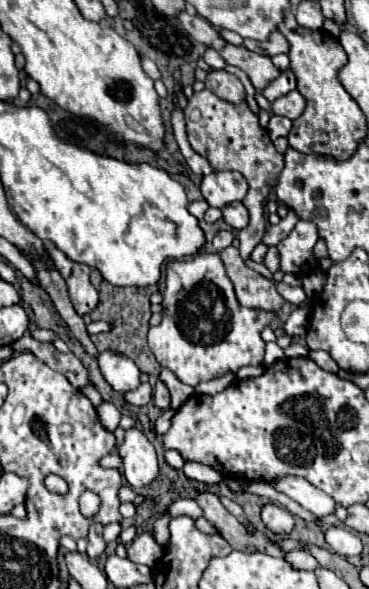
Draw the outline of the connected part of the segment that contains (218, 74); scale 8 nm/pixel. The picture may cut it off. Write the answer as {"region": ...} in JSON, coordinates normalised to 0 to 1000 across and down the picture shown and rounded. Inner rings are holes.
{"region":[[[569,119],[558,132],[558,149],[575,153],[591,166],[640,180],[667,170],[667,153],[656,139],[607,119]]]}

